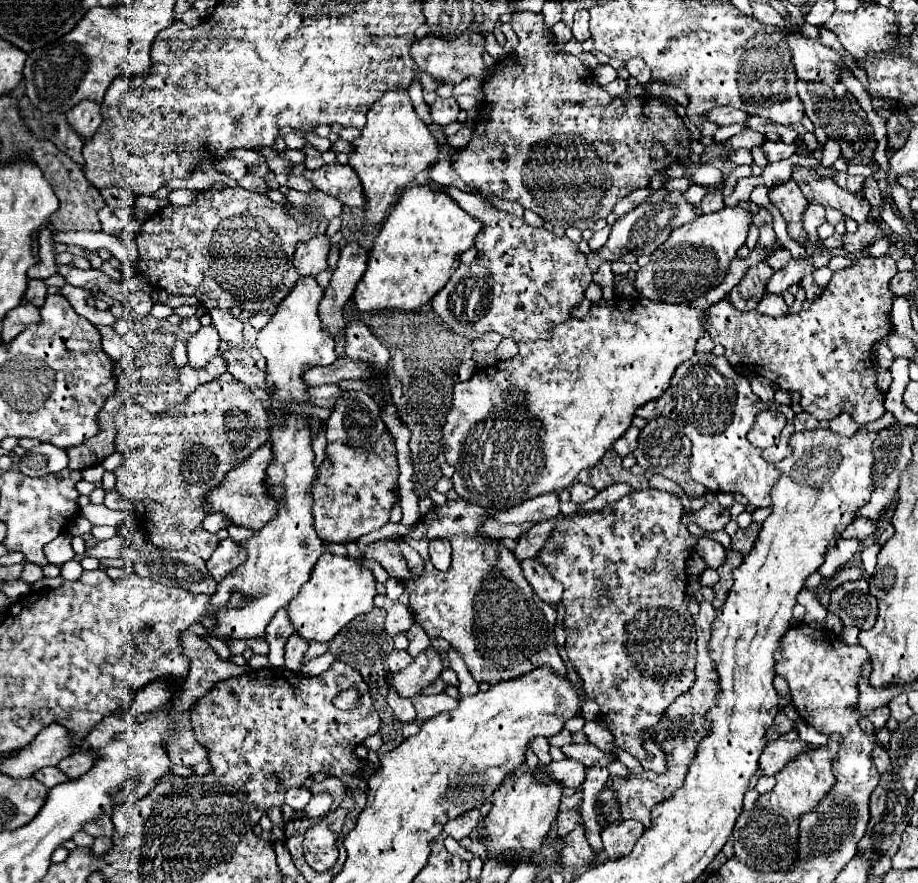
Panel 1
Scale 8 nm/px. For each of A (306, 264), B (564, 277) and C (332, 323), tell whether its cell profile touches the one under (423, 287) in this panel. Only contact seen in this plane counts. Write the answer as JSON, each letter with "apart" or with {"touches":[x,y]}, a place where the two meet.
{"A":"apart","B":{"touches":[461,208]},"C":{"touches":[361,277]}}

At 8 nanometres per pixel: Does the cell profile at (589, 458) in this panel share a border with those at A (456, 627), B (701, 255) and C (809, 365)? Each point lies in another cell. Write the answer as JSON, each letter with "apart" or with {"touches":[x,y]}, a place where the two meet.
{"A":{"touches":[472,503]},"B":{"touches":[665,301]},"C":{"touches":[701,321]}}

